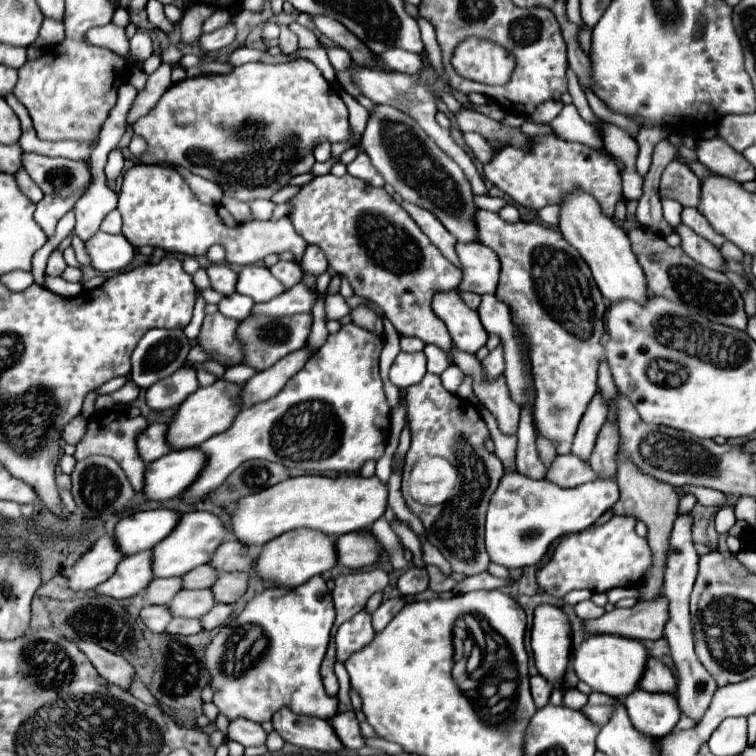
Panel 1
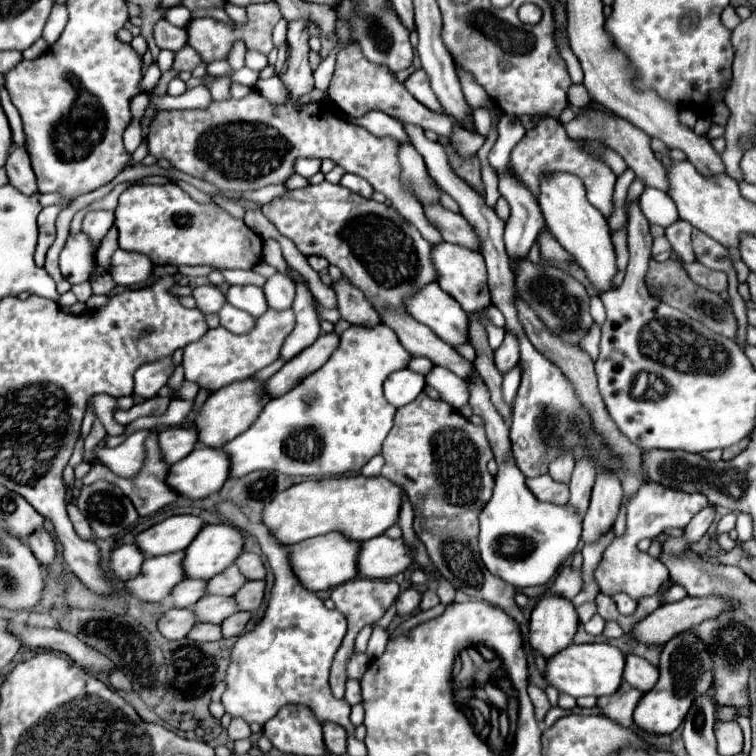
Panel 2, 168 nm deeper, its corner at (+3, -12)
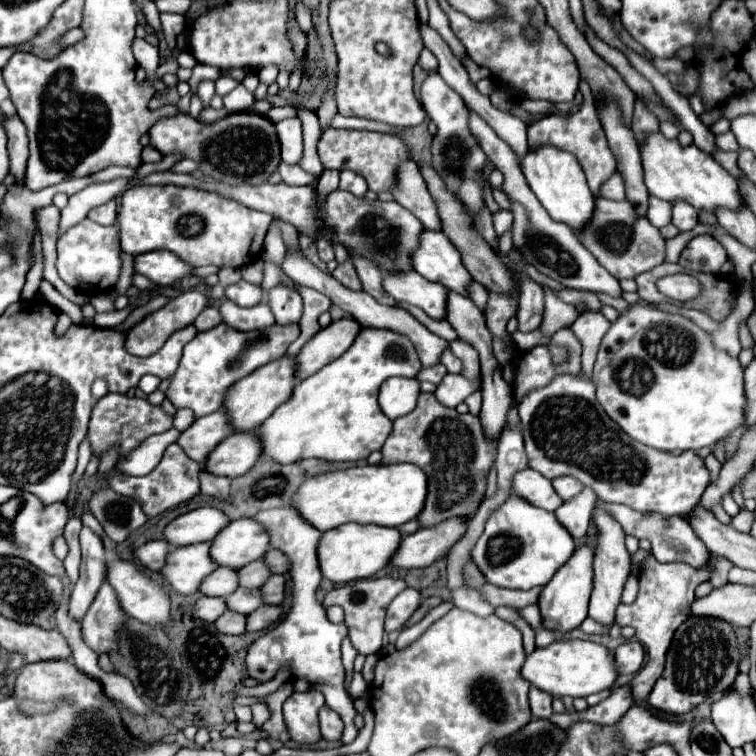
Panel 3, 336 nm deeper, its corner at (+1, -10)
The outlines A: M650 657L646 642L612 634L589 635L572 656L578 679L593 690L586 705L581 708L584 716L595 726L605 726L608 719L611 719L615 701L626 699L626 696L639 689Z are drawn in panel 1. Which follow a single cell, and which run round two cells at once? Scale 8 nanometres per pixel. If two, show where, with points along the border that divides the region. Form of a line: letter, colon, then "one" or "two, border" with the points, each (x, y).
A: two, border (593, 691), (600, 691), (617, 700)

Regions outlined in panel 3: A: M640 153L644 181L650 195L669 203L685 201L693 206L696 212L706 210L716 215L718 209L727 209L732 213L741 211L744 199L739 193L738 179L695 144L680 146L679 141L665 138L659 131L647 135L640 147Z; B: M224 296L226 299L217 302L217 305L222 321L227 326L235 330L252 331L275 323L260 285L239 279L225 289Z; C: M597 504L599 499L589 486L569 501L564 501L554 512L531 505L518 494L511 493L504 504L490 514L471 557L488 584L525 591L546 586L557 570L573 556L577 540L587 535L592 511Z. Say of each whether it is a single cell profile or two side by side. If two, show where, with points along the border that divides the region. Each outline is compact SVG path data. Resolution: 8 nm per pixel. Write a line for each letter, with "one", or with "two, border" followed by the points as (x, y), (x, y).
A: one
B: two, border (226, 299), (230, 299), (242, 307), (250, 307), (264, 301)
C: two, border (554, 512), (556, 519), (576, 541)

